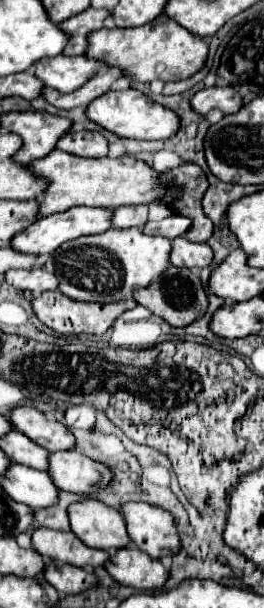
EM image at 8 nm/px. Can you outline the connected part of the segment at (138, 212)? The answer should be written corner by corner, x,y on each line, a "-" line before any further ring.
135,205
135,207
117,207
113,209
113,227
117,229
129,229
137,227
141,229
147,223
147,205

